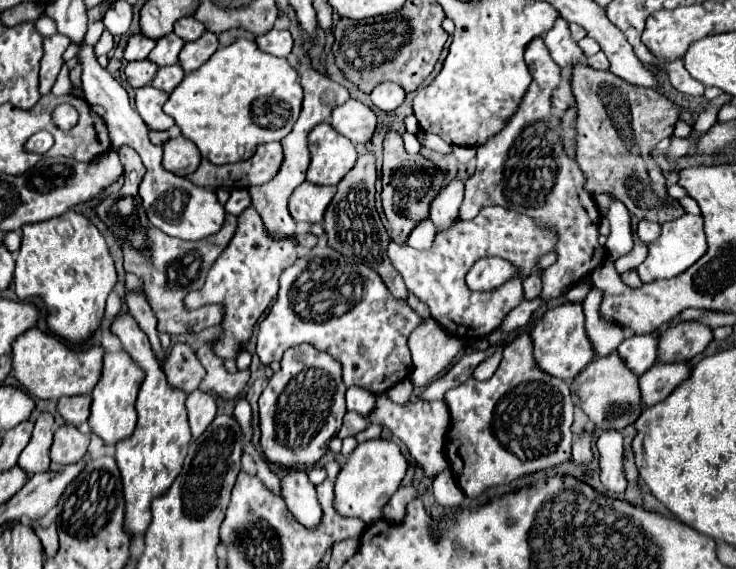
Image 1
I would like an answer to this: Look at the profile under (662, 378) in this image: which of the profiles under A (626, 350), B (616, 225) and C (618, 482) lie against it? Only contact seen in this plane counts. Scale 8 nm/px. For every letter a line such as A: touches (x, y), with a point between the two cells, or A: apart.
A: touches (648, 369)
B: apart
C: apart

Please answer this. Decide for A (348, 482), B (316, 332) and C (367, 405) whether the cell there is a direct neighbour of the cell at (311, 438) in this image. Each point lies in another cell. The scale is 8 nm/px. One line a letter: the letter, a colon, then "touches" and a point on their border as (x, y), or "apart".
A: apart
B: touches (319, 351)
C: touches (344, 399)

